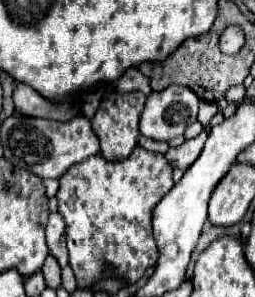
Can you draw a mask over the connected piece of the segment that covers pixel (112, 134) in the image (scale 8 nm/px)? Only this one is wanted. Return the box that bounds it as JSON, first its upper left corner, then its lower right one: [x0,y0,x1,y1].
[93,92,145,162]

